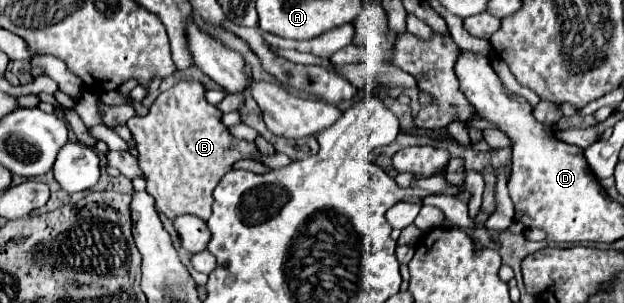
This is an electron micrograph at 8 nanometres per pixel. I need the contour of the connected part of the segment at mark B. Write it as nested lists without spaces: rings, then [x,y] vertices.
[[[181,81],[173,85],[171,89],[163,91],[151,105],[149,115],[145,117],[131,117],[127,121],[127,127],[131,131],[133,141],[137,143],[139,151],[139,165],[147,177],[147,193],[155,199],[155,209],[163,213],[167,219],[175,219],[179,215],[195,215],[203,221],[207,221],[213,205],[213,189],[219,183],[219,179],[231,171],[233,163],[239,159],[255,159],[257,145],[253,141],[235,141],[235,137],[227,131],[227,127],[221,123],[221,111],[215,105],[209,105],[205,101],[205,87],[197,81]]]

